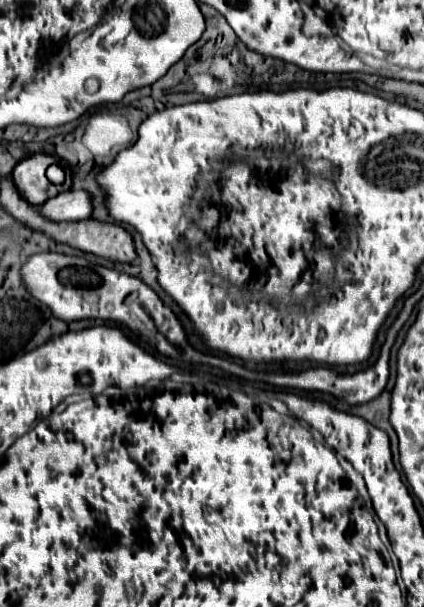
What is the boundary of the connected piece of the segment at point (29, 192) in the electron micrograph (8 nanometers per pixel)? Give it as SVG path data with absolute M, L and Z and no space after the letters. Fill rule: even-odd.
M33 154L25 160L21 160L13 172L13 184L17 188L17 192L21 192L21 196L25 196L25 200L29 200L29 204L33 206L41 206L45 200L49 200L51 196L57 196L65 190L71 188L71 172L65 178L63 184L53 184L47 180L45 170L51 164L59 164L61 160L57 156L47 156L47 154Z

